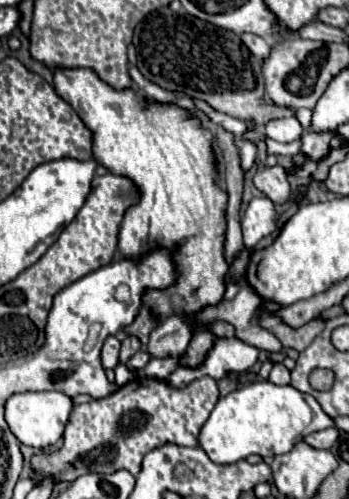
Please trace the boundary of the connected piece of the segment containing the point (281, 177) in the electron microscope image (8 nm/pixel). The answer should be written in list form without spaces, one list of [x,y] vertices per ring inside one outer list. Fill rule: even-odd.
[[[281,165],[259,167],[255,175],[255,187],[261,189],[275,205],[283,205],[291,197],[291,185]]]

